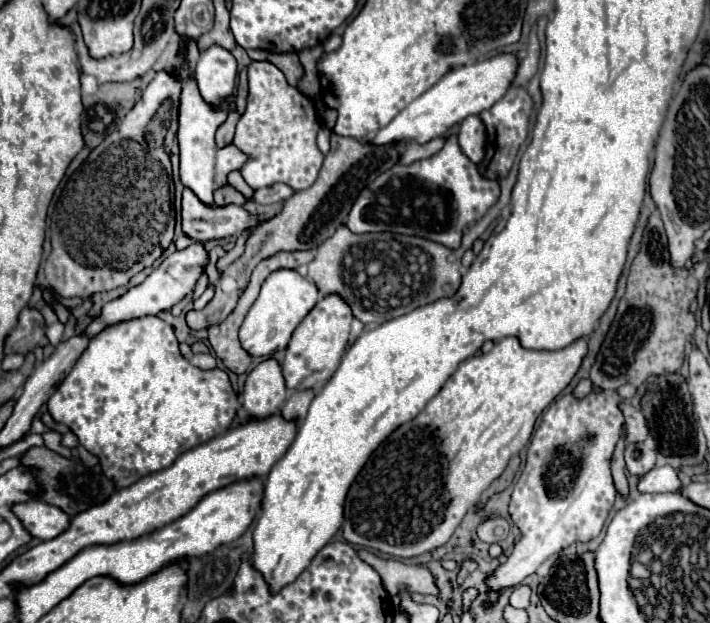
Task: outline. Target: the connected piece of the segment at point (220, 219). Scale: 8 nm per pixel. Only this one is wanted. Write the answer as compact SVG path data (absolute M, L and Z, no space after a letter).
M190 189L182 193L182 231L194 241L224 239L238 235L242 229L254 229L256 217L238 205L204 205Z

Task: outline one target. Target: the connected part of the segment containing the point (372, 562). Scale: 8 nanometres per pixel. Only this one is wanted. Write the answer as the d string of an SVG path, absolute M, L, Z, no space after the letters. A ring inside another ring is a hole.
M362 549L360 559L366 561L370 567L374 567L384 583L384 589L388 593L400 593L400 591L410 591L410 593L422 593L422 595L440 595L436 587L434 575L426 567L416 567L416 565L404 565L394 559L380 559L378 555Z

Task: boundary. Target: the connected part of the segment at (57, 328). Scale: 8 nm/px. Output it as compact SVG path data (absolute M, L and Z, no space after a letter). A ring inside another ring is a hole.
M56 321L54 325L48 325L46 327L46 339L52 343L52 345L58 345L60 343L60 337L64 333L64 325L60 321Z

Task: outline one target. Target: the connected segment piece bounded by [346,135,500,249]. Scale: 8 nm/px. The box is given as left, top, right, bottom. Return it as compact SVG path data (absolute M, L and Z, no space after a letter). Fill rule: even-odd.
M456 135L432 157L410 165L394 165L372 183L368 183L352 205L346 227L354 233L392 231L402 235L418 235L450 249L460 247L462 231L484 217L500 195L498 181L484 177L460 149Z

